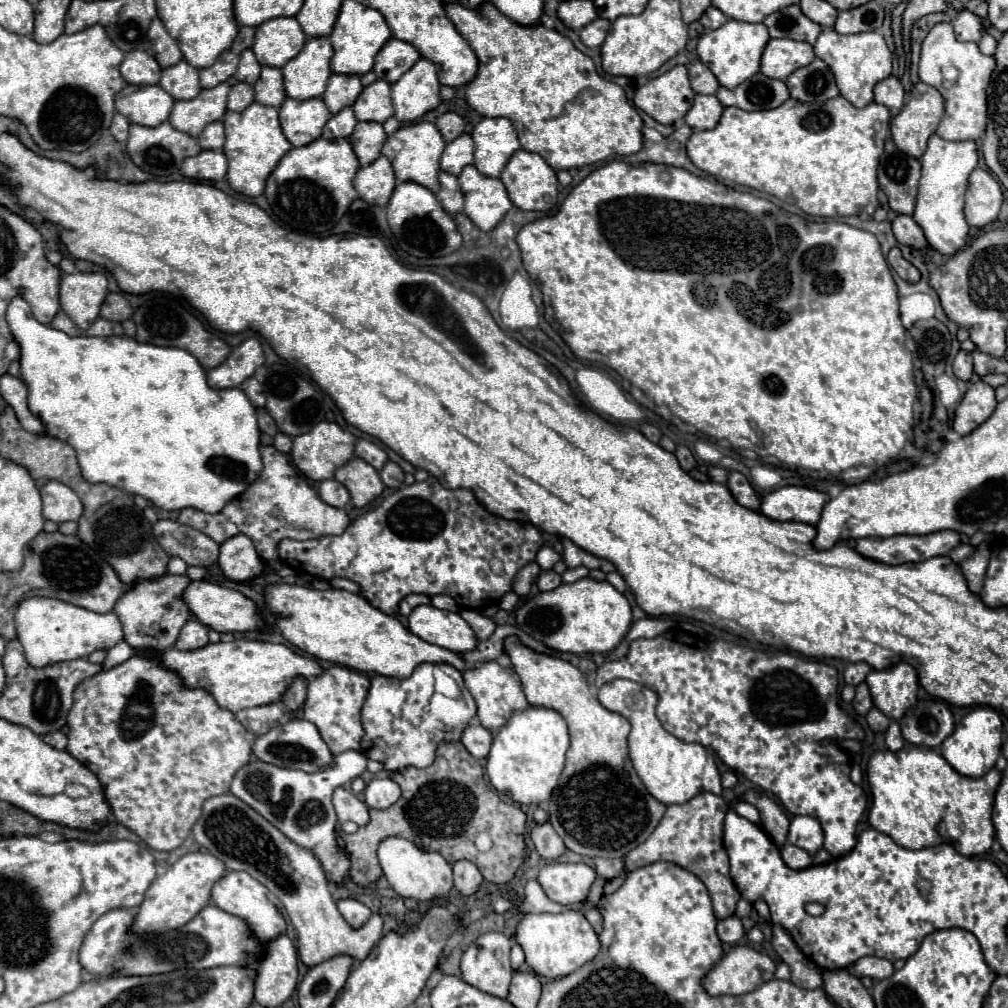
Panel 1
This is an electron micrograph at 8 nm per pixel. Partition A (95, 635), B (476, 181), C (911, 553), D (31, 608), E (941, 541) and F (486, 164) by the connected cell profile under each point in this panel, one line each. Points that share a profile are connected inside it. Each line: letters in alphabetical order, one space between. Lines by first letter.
A D
B
C E
F

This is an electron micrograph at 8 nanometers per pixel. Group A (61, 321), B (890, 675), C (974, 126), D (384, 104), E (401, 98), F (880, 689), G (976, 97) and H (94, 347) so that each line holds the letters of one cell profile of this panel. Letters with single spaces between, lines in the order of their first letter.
A
B F
C G
D
E
H

